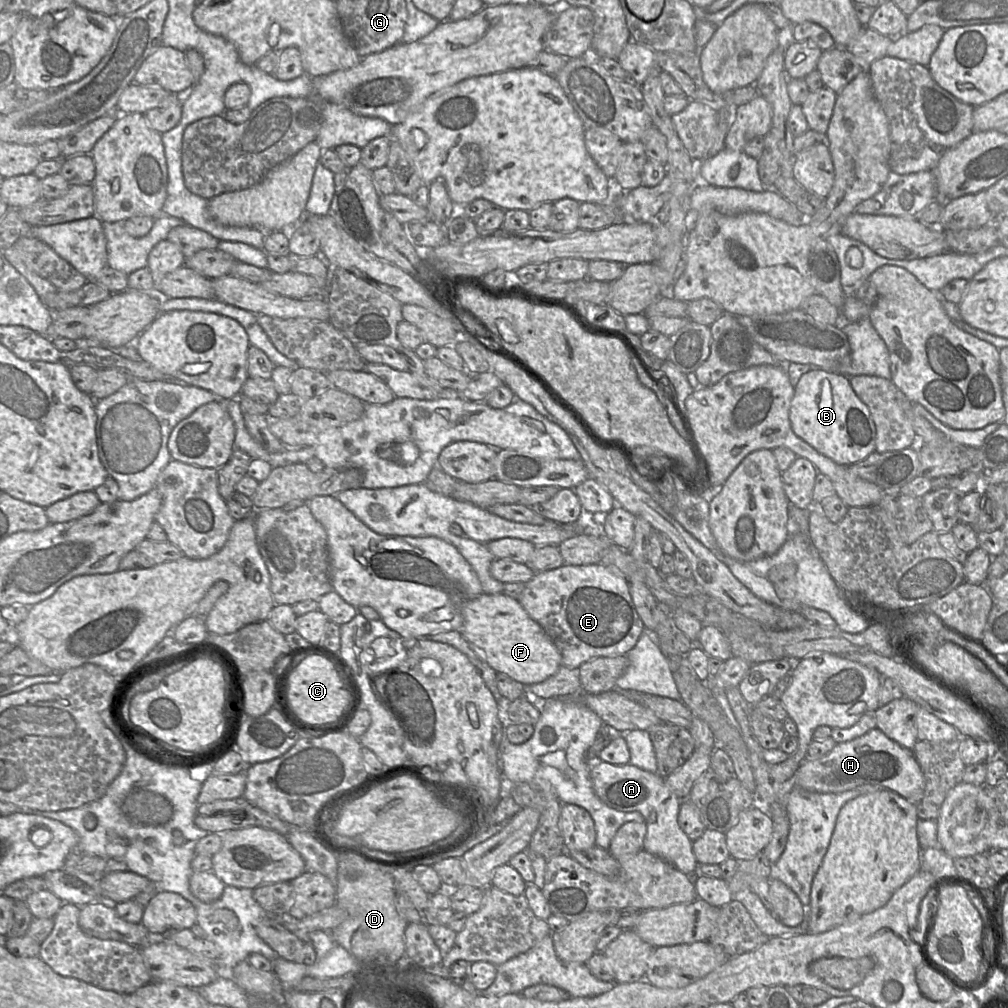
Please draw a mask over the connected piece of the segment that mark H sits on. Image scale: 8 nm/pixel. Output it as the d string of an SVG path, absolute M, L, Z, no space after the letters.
M878 728L850 741L837 743L821 758L806 759L793 777L794 787L817 793L839 793L866 784L887 788L916 806L922 799L925 779L912 750L889 739Z

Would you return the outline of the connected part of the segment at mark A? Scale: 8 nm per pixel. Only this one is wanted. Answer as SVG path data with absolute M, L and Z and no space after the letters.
M601 760L591 764L590 777L596 795L607 806L622 812L640 812L643 815L647 827L643 850L667 861L688 876L695 874L698 862L693 853L693 842L678 824L682 801L666 786L665 779L630 763L614 765Z

